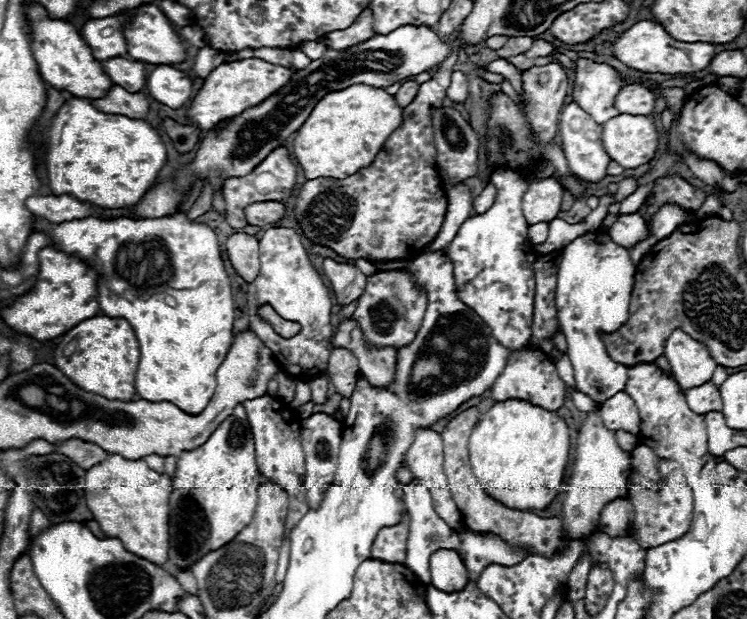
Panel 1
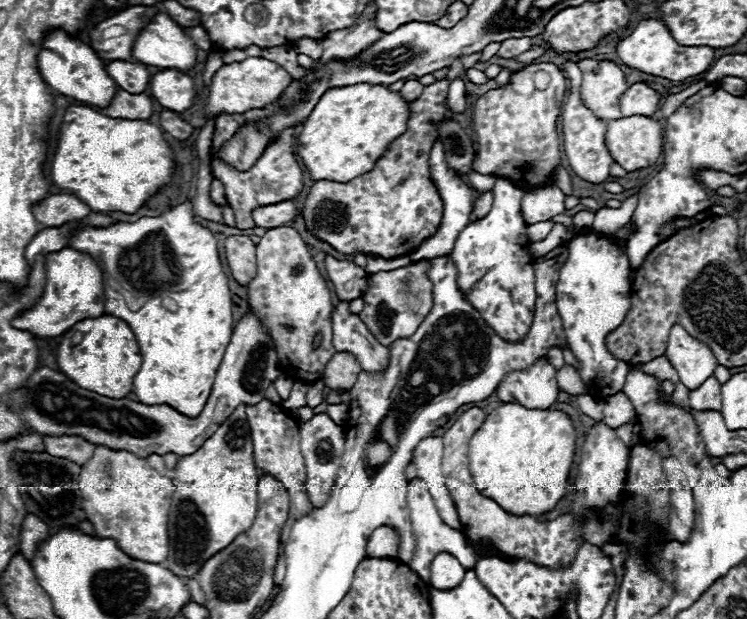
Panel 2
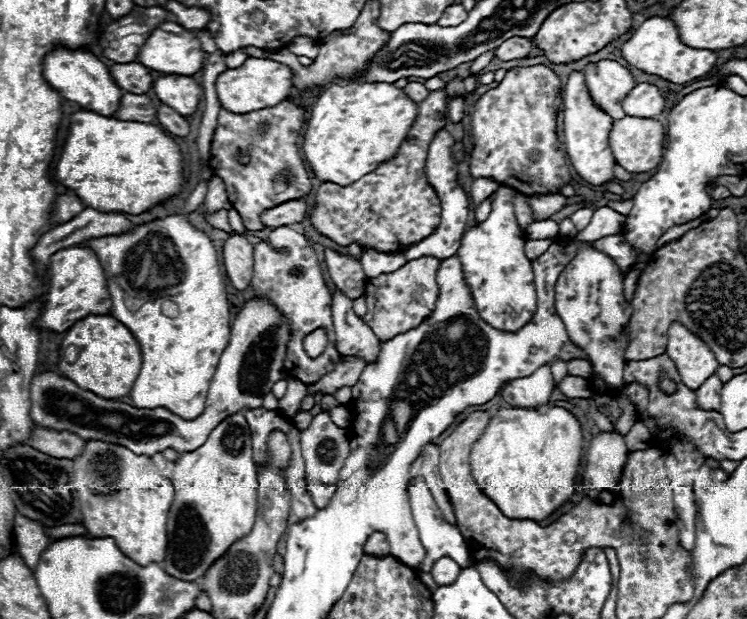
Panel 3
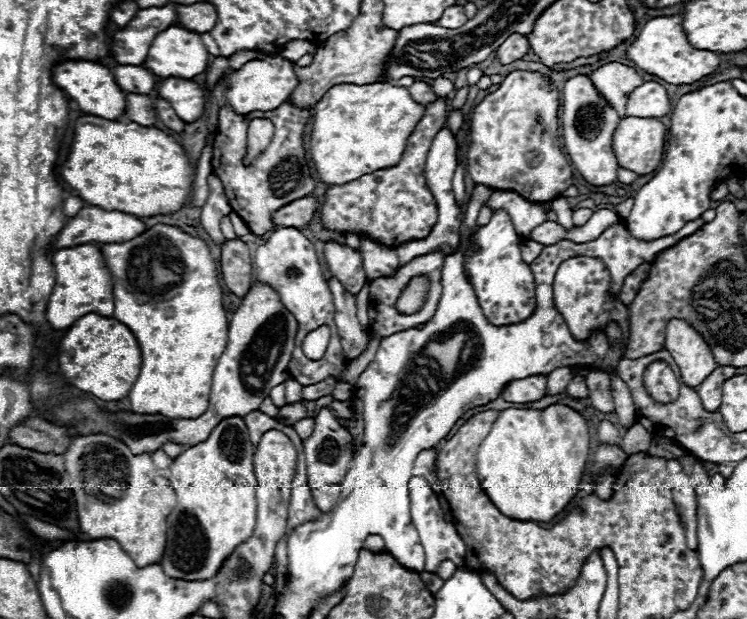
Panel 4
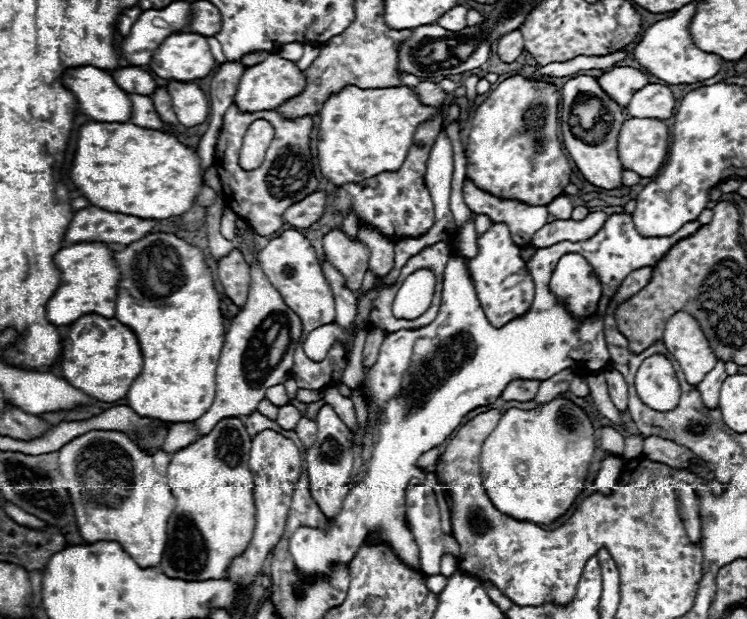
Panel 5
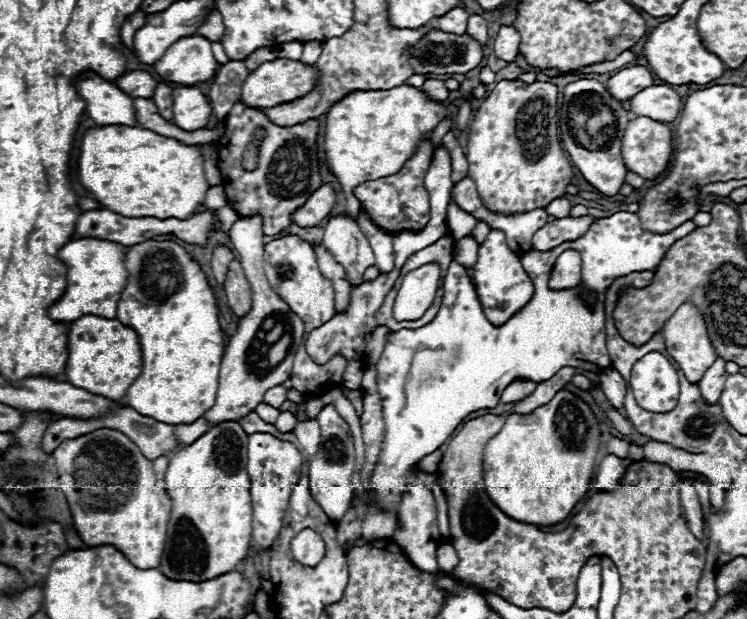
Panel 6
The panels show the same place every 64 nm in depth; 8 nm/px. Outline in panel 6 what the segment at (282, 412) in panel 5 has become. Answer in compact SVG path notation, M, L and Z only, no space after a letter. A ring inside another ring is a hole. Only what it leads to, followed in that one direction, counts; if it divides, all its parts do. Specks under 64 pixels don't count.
M280 412L278 420L274 422L274 426L280 430L280 432L292 432L294 426L296 426L296 418L292 412Z

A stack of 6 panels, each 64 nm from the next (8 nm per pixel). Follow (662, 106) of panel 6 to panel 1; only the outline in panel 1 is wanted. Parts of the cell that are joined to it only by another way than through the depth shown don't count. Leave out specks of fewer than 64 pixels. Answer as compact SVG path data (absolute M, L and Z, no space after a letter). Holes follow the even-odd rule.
M630 84L624 86L616 96L616 108L620 114L632 114L632 116L650 116L654 110L656 94L642 86L642 84Z

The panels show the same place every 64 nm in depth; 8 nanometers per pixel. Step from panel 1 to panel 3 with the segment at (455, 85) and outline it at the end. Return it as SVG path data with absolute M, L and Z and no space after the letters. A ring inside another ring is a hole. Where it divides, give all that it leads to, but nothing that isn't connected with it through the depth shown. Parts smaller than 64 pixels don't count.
M460 96L450 98L450 102L448 102L448 116L450 116L450 120L452 120L454 124L464 118L464 110L466 110L464 106L466 106L466 104L464 104L464 98L460 98Z

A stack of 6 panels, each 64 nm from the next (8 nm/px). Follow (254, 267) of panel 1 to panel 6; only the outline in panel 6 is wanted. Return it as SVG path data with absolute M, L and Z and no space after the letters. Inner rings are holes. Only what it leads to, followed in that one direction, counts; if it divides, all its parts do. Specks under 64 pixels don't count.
M238 260L230 262L226 282L224 282L224 292L226 292L228 306L234 312L234 316L238 320L244 318L252 308L252 290L250 290L250 284L248 284Z

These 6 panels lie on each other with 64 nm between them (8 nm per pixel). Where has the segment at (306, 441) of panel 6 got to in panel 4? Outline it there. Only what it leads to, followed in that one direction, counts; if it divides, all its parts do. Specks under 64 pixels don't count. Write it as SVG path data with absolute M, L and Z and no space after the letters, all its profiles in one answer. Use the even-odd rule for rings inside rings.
M302 418L302 420L298 420L298 422L294 424L294 430L298 432L298 436L300 436L302 440L310 438L310 434L314 432L314 418Z

